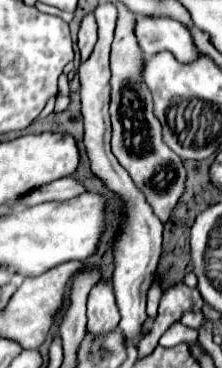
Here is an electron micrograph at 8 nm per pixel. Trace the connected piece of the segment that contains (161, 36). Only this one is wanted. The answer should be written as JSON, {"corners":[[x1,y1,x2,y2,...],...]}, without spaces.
{"corners":[[137,18,135,36,141,52,147,56,163,50,169,50,181,62,191,62,199,56,189,30,171,18]]}

